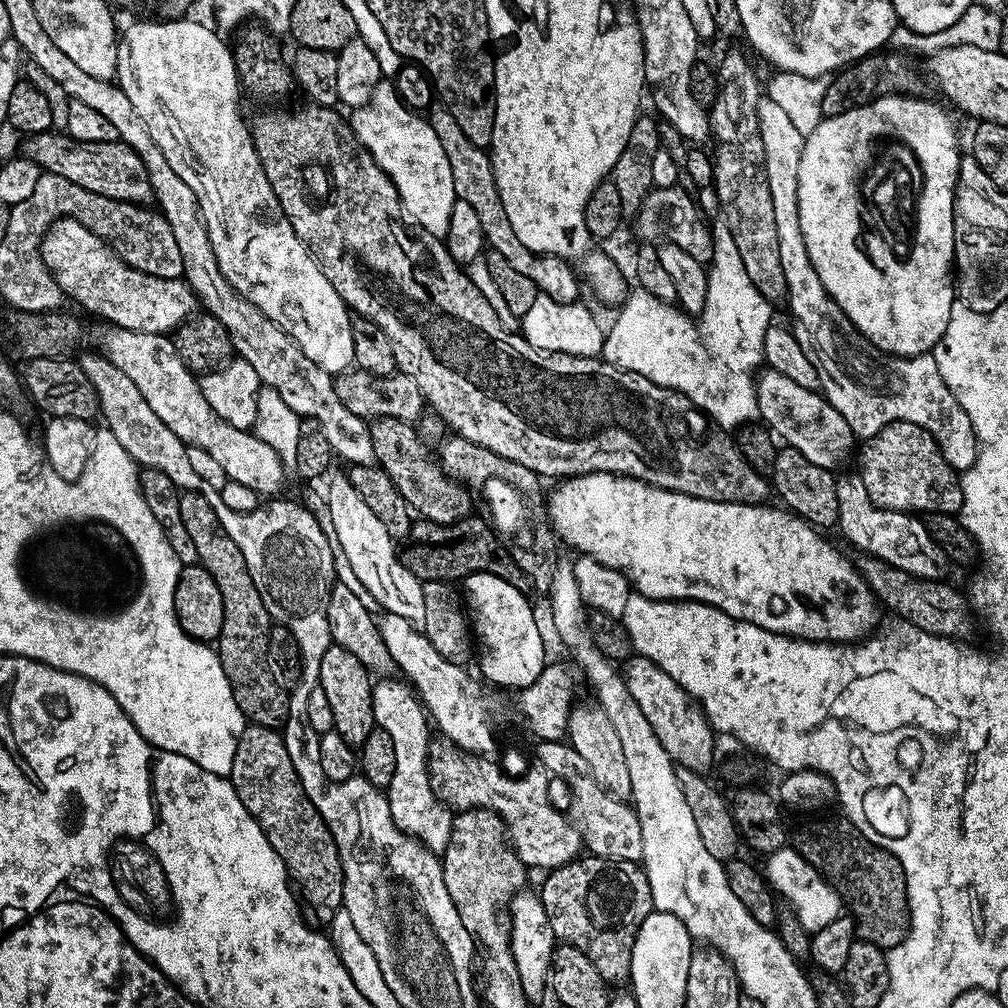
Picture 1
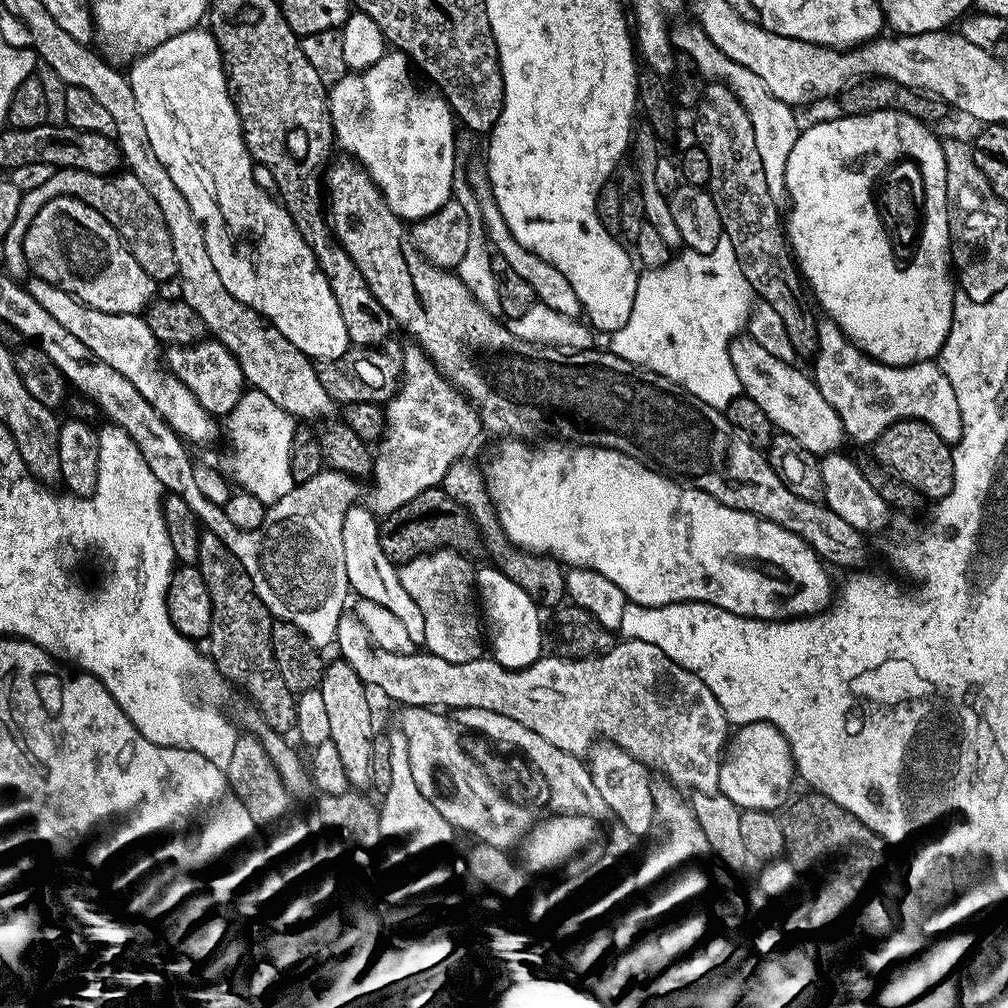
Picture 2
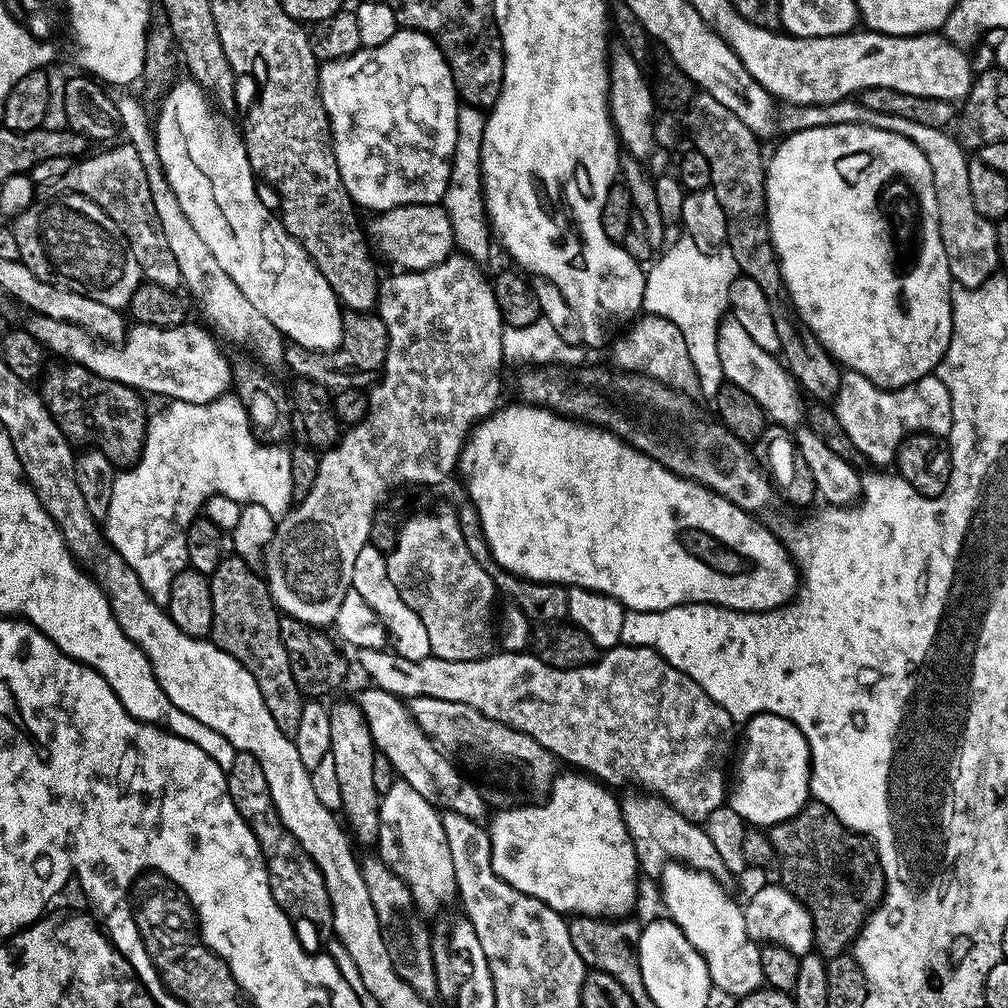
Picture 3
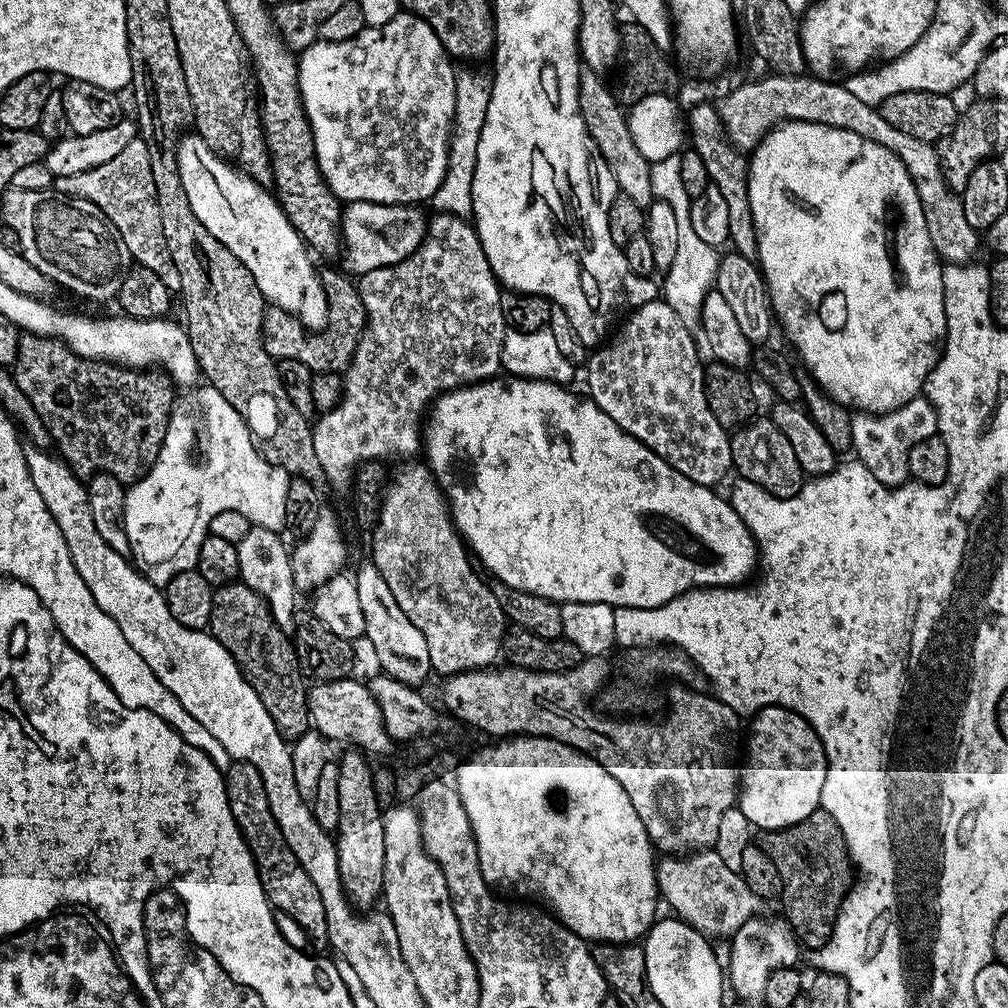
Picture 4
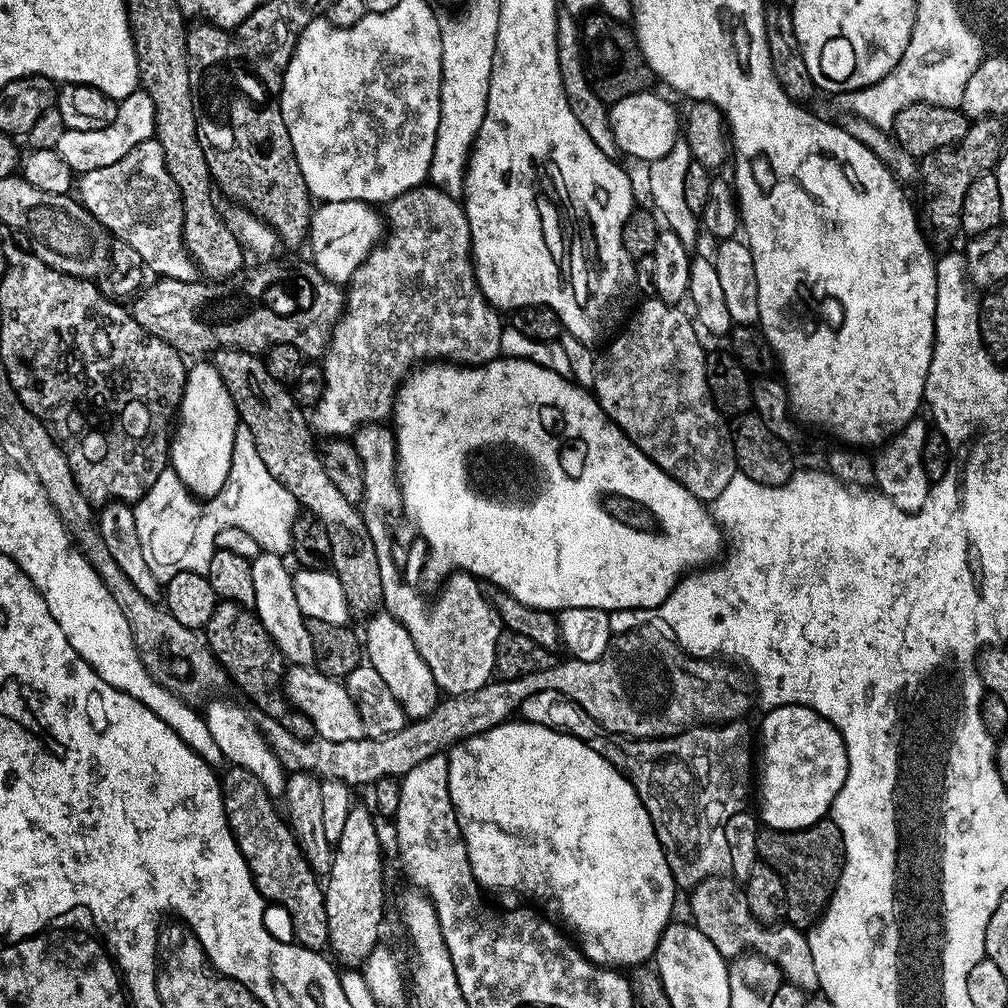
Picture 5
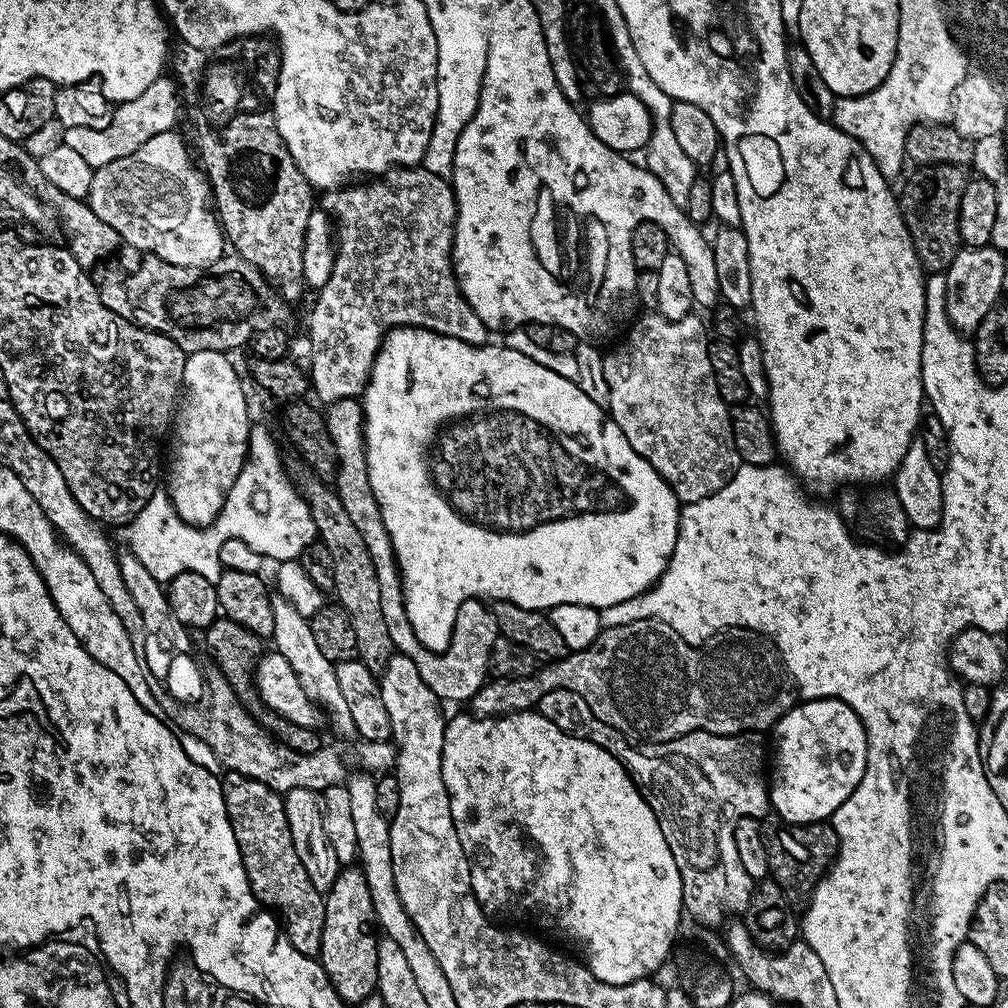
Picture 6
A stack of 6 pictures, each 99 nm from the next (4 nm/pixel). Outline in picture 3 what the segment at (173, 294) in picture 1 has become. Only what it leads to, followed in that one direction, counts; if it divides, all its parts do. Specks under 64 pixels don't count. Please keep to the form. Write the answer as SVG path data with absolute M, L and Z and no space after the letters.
M79 194L67 199L72 209L64 204L34 202L15 216L11 229L18 238L20 261L54 286L86 294L102 306L127 309L134 290L142 283L138 258L129 250L123 232L96 203Z

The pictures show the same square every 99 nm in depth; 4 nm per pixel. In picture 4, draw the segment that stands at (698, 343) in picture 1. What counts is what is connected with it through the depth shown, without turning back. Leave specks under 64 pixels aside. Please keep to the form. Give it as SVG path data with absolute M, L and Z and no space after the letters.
M679 155L653 163L650 170L650 186L652 187L653 197L657 200L665 200L670 206L670 210L674 210L674 218L678 218L680 259L675 260L663 275L664 292L662 292L662 296L663 299L667 300L669 306L689 326L692 326L699 321L700 311L704 308L706 294L713 291L716 283L716 271L720 266L721 253L715 248L706 246L706 242L702 242L702 238L698 238L698 234L694 234L694 226L690 226L692 197L688 196L686 189L682 187L682 177L678 175L681 167L682 162Z

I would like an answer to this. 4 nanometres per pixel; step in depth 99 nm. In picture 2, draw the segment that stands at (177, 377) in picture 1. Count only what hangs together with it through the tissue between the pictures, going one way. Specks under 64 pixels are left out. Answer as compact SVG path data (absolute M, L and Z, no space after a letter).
M32 278L29 281L27 281L26 287L30 295L34 298L34 302L39 302L61 326L66 326L66 330L70 330L70 334L74 334L74 338L78 338L78 342L85 344L98 359L106 362L106 366L114 366L114 370L118 370L118 374L122 374L122 378L130 378L130 382L134 382L138 394L142 394L142 398L152 404L154 411L171 426L173 432L181 440L192 445L208 444L215 438L217 421L211 412L207 412L200 405L198 398L194 398L194 394L190 390L186 390L186 386L180 379L162 367L161 345L154 338L148 321L143 315L106 314L102 310L94 310L90 306L86 306L80 300L74 299L69 292L62 290L58 286L54 286L50 282L39 278Z

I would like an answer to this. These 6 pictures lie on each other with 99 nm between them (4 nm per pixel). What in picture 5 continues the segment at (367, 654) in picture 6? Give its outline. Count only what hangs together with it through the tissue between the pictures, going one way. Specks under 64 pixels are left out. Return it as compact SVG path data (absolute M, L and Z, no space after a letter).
M222 348L215 356L218 374L222 374L222 382L226 382L230 398L234 398L239 423L250 428L266 469L274 474L278 483L290 490L301 509L316 516L318 522L326 526L332 555L330 570L342 584L351 615L371 617L381 607L384 598L378 554L374 550L374 542L370 542L370 530L366 530L359 507L345 498L326 475L317 445L312 445L314 432L305 409L296 403L295 395L285 385L270 378L270 370L266 370L259 355L240 348Z

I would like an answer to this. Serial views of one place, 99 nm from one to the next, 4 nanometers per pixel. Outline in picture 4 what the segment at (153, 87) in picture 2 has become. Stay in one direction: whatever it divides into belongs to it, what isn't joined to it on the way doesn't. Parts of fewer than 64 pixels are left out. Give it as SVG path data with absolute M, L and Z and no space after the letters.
M181 135L176 145L176 157L182 190L186 190L186 200L190 202L190 210L194 210L194 218L198 218L198 222L202 222L202 226L206 226L206 230L210 230L210 234L214 234L214 238L218 238L218 242L222 242L222 246L226 246L226 250L230 250L230 254L234 254L234 258L246 266L246 270L250 270L258 290L271 307L289 312L308 330L328 328L328 303L320 285L317 265L312 265L313 257L304 239L297 234L288 216L280 209L279 200L269 191L267 193L261 183L214 151L200 135L188 135Z

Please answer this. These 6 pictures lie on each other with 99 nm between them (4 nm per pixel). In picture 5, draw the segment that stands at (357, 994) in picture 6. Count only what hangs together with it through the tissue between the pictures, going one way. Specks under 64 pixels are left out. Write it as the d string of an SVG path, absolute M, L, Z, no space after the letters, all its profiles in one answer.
M358 802L351 805L346 827L334 846L332 865L322 884L328 948L331 955L341 965L344 963L343 967L348 970L359 969L366 958L370 958L370 954L381 943L380 927L384 924L384 850L376 833L377 817L373 809L368 808L363 808Z

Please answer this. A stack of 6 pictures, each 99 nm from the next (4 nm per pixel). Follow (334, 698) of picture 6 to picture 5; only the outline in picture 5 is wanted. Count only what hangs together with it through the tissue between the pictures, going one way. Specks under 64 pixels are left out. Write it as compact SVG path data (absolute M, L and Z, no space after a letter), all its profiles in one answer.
M261 551L256 559L252 560L254 574L254 609L257 618L266 626L266 634L274 638L278 650L283 654L289 665L312 666L316 663L314 642L310 642L308 620L298 608L297 595L294 594L292 581L293 569L284 565L285 557L279 552Z

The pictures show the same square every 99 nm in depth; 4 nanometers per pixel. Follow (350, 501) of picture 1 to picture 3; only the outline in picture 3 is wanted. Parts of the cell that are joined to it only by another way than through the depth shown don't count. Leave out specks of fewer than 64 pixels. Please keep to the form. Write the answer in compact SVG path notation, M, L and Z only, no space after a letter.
M366 543L362 550L358 550L358 556L354 558L354 570L352 571L352 590L357 591L369 603L370 609L384 623L387 639L390 641L391 651L402 658L411 660L425 660L432 655L430 650L430 638L426 635L426 626L422 626L422 618L402 602L402 594L394 582L388 577L388 562L385 553L379 552L373 544Z

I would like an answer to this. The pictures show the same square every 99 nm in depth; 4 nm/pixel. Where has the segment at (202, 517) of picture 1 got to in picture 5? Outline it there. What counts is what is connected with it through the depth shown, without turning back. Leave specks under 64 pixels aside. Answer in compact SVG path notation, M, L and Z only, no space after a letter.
M220 600L214 614L210 614L206 641L217 662L223 665L229 681L233 685L237 684L248 695L247 703L257 713L268 715L283 729L290 730L294 738L311 740L316 735L314 722L299 709L294 708L285 696L285 658L278 650L274 638L266 634L266 626L262 626L251 607Z

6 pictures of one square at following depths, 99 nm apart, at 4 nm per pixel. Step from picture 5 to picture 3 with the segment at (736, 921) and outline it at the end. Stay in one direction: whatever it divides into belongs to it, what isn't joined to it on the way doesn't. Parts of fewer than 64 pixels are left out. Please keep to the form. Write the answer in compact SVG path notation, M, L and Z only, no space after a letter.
M655 794L640 795L644 796L623 797L620 800L620 813L624 815L632 844L636 847L636 860L645 873L659 874L663 872L666 862L679 862L700 872L708 872L721 882L729 879L727 866L722 858L718 858L718 850L714 850L699 823L687 820L681 812L674 810L666 800Z

